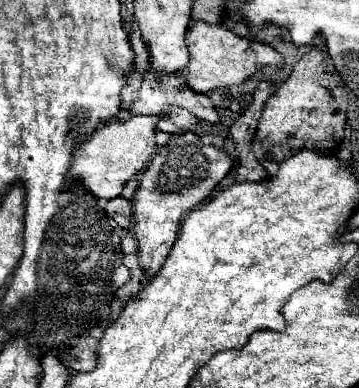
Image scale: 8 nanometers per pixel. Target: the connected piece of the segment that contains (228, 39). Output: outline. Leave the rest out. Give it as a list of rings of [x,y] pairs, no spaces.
[[[192,24],[186,32],[186,46],[190,52],[188,70],[180,72],[188,80],[188,86],[196,92],[210,92],[216,88],[240,86],[250,80],[256,72],[264,66],[274,66],[278,70],[284,68],[284,60],[276,50],[258,42],[258,40],[244,40],[234,32],[228,32],[226,26],[210,26],[210,24]]]

